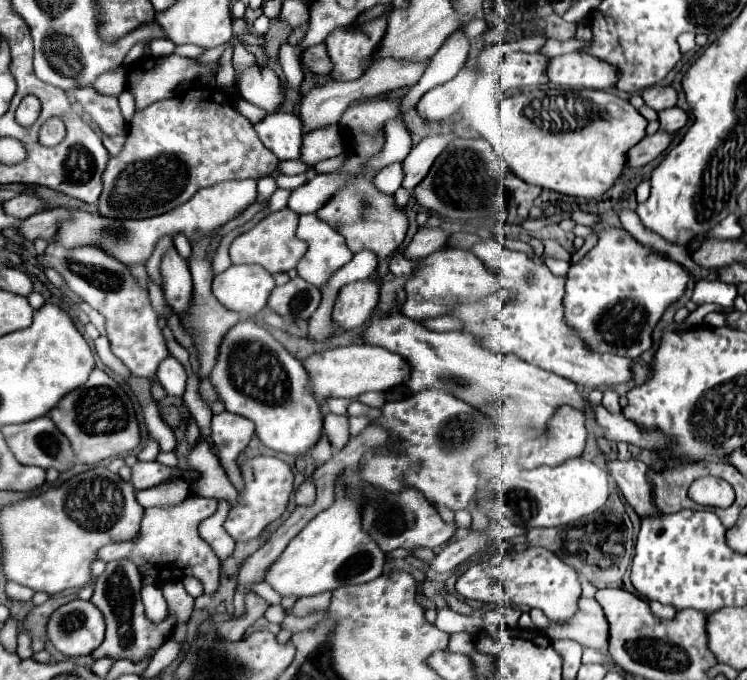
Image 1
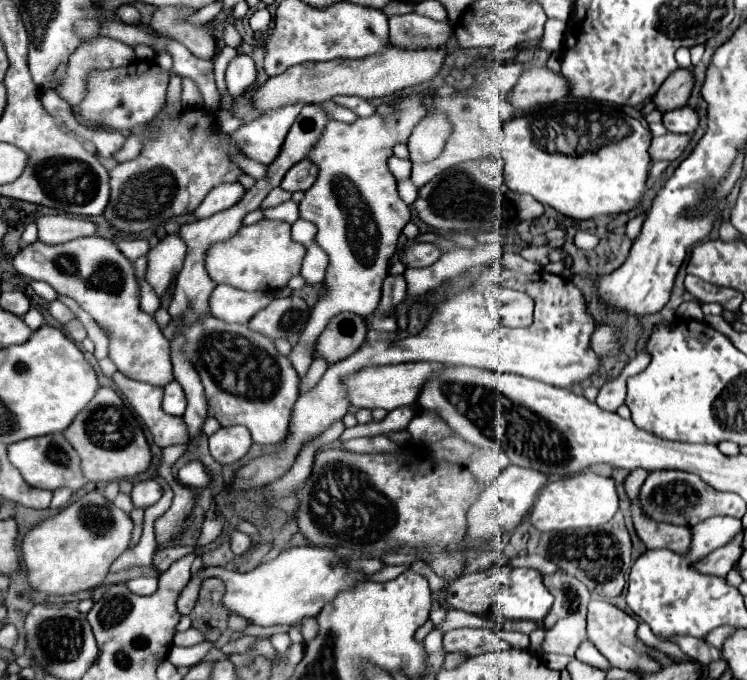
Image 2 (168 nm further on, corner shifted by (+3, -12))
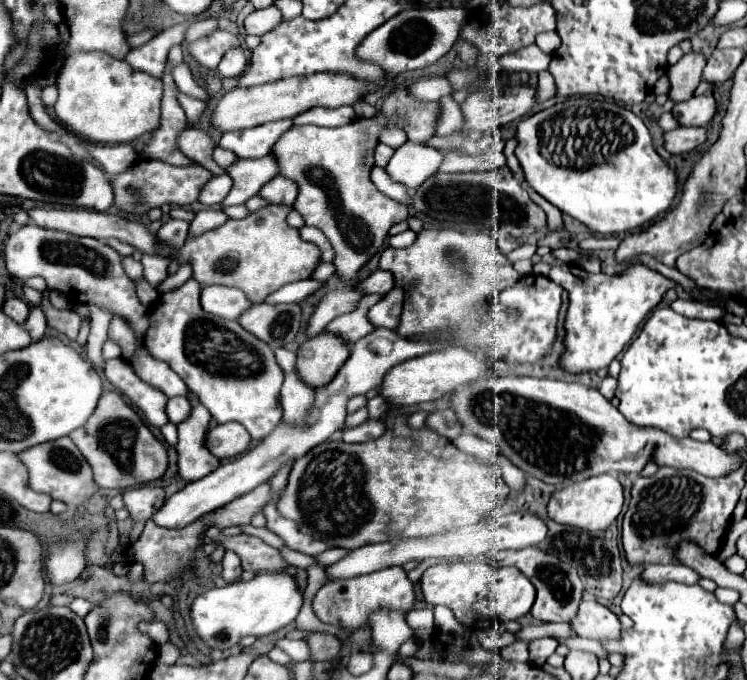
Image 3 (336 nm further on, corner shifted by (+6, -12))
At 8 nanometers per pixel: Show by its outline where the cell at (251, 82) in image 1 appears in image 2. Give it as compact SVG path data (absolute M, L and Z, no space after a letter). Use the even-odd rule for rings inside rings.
M236 56L228 70L226 70L226 84L228 84L228 92L234 100L242 98L242 94L256 82L258 70L252 62L250 56Z

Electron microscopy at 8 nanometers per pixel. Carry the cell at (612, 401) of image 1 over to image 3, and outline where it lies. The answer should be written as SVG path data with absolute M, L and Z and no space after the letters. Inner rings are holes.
M605 376L605 380L601 382L601 386L599 386L599 392L607 398L607 400L611 400L613 396L615 396L615 390L617 390L617 378L613 378L613 376Z

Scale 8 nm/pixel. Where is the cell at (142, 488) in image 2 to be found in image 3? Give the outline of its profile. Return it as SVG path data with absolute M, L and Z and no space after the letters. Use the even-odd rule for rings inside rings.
M139 486L129 488L123 492L123 502L127 512L133 518L133 530L131 540L139 538L145 522L163 506L165 502L165 490L159 486Z

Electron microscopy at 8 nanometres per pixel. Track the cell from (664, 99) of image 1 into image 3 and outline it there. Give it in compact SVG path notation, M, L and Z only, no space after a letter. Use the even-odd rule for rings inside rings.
M689 52L689 54L683 54L683 58L675 66L669 66L667 70L669 80L671 80L669 98L673 98L675 102L691 98L693 90L701 82L701 72L705 64L707 60L703 52Z

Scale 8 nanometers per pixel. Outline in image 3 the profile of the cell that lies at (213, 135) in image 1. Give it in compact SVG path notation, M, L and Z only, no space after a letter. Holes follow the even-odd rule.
M149 160L149 162L137 162L133 168L121 172L115 176L113 190L115 190L115 206L121 212L127 214L147 214L151 208L163 206L163 204L193 204L197 202L199 188L209 180L213 174L205 170L203 166L187 166L187 168L175 168L161 160Z

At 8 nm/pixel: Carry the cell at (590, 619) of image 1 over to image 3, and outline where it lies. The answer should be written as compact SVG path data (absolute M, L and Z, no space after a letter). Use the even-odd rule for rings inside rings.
M523 548L523 550L489 550L487 552L487 562L491 566L515 566L519 568L529 582L535 586L537 596L533 604L533 618L543 620L543 622L569 622L579 608L581 602L581 592L583 584L579 580L579 574L573 566L567 562L561 562L557 556L543 552L541 548Z

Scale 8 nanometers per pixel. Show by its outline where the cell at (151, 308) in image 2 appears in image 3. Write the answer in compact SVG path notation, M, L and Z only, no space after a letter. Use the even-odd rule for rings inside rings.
M123 256L123 268L131 276L131 280L137 280L143 276L143 268L137 260L133 260L133 256Z

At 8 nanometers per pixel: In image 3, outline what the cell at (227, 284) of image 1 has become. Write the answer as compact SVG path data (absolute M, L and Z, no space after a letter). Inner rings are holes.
M205 286L201 290L201 308L205 312L225 318L225 320L237 320L241 312L245 312L251 306L247 296L237 288L227 286Z

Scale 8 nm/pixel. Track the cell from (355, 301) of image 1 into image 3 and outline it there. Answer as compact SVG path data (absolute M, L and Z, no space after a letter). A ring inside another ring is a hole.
M321 332L301 344L297 352L297 374L311 388L321 388L333 380L337 368L349 358L349 346L341 338Z

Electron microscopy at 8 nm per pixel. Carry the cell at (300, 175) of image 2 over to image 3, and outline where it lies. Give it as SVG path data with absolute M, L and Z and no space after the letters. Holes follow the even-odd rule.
M275 176L273 180L269 180L269 184L265 184L265 188L261 188L259 196L263 200L269 200L269 204L293 206L297 196L297 184L293 184L293 180L285 176Z

